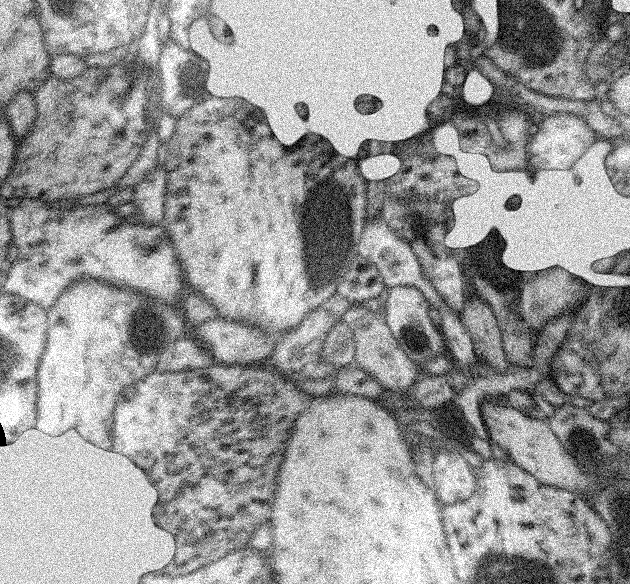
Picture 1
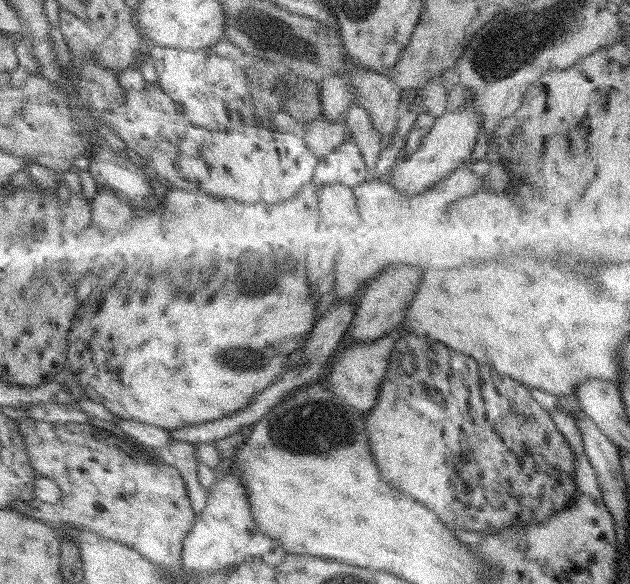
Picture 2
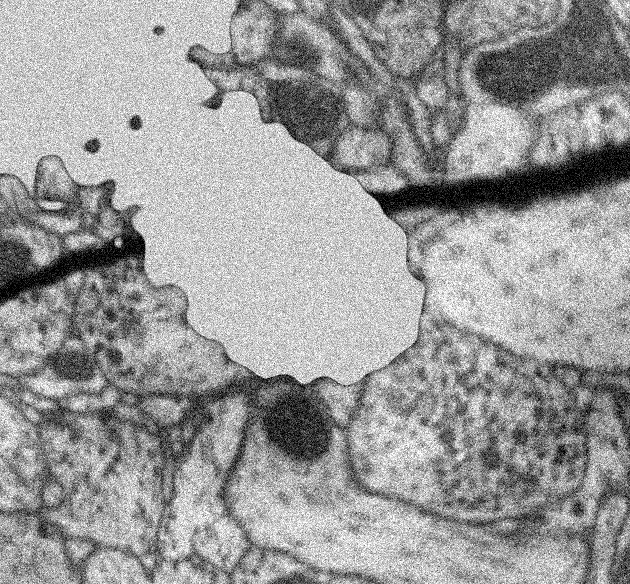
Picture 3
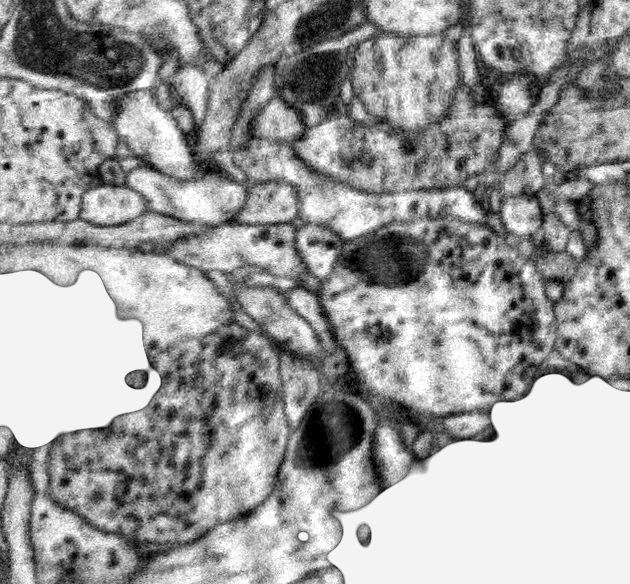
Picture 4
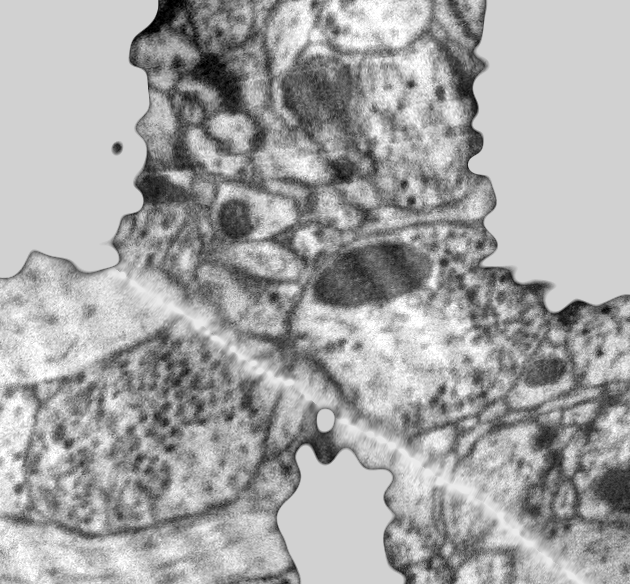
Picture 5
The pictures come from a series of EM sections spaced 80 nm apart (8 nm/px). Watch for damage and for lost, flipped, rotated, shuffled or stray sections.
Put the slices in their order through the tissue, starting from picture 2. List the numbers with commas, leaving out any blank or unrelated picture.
2, 4, 3, 1, 5

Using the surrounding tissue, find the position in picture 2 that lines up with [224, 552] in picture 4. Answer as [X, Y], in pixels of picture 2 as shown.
[430, 538]

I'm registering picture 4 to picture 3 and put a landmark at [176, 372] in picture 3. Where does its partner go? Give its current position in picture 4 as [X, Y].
[441, 394]

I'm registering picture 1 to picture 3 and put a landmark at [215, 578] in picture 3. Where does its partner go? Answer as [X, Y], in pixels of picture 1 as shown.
[1, 271]

